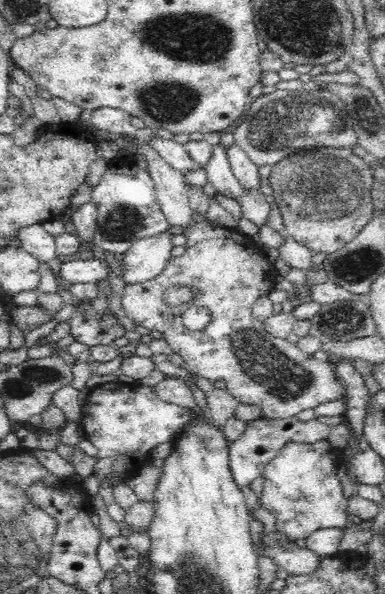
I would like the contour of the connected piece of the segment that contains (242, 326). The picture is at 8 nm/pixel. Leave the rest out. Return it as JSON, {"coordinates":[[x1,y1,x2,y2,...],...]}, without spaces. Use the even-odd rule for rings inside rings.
{"coordinates":[[195,212,191,223,187,225,182,231,183,235,186,236,187,242,185,246,185,253,181,257,172,257,169,259,169,263,165,266,165,269,155,276,155,279,150,279,141,283,136,284,125,284,123,289,122,304,123,311,125,315,132,320,137,325,141,325,145,329,148,329,150,332,159,331,163,334,163,339,169,344,173,353,180,355,183,360,185,360,185,369,189,370,190,373,193,373,195,376,203,377,209,382,213,383,216,381,225,381,225,390,231,394,233,398,240,403,247,405,258,405,262,409,262,415,269,419,283,419,283,417,294,417,297,413,305,411,305,409,313,409,318,405,327,403,328,401,341,400,346,396,346,387,338,379,338,375,335,374,335,369,333,365,329,365,329,362,323,362,315,359,313,354,303,352,296,344,287,343,286,339,277,339,273,341,273,337,268,335,264,329,264,323,255,319,252,315,253,305,257,302,257,299,263,295,268,295,271,290,275,287,275,279,278,275,278,271,275,269,267,256,265,256,264,249,258,247,254,241,252,241,252,236,246,236,239,234,237,229,224,228,215,226,212,223,209,223,209,220,206,218,205,214],[175,284,181,284,183,286,191,286,191,288,197,288,197,297,195,300,192,300,189,304,185,303,182,305,177,305,176,307,167,306,162,299,162,293,169,287],[191,306,197,307,207,307,211,312,211,321,202,331,188,331,182,322,182,315,185,313]]}

